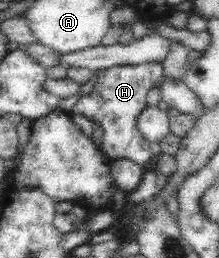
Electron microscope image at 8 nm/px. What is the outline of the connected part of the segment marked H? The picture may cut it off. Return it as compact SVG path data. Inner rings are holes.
M147 62L134 65L112 66L97 72L97 80L88 95L80 97L71 112L87 116L92 122L98 122L103 129L103 141L100 148L111 160L127 158L143 165L149 162L153 154L149 151L150 142L137 130L137 116L147 108L147 92L156 86L162 77L162 62Z

